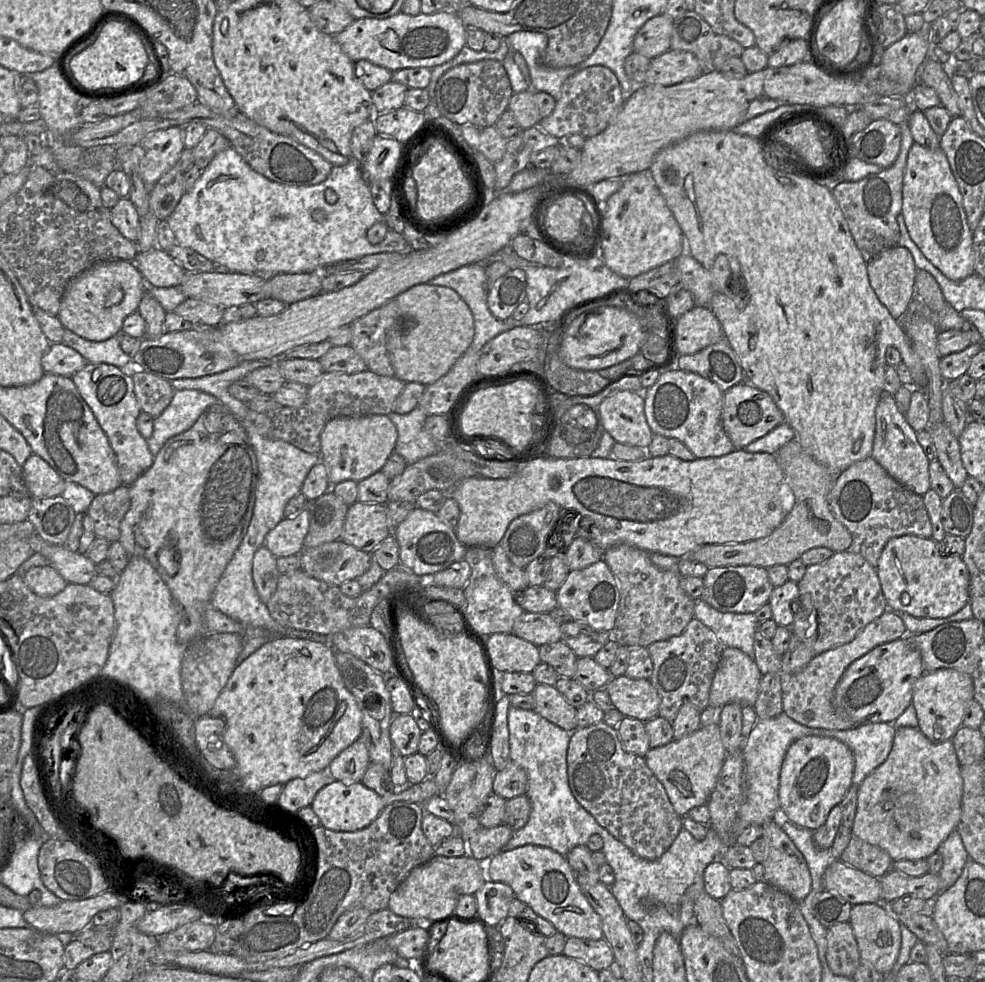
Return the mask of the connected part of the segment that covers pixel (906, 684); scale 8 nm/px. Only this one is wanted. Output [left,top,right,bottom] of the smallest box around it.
[833,635,925,726]

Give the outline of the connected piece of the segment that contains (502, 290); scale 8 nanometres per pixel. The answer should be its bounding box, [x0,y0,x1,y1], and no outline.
[488,269,526,320]

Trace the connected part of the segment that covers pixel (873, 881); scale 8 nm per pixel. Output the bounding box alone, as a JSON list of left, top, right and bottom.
[822,860,880,905]

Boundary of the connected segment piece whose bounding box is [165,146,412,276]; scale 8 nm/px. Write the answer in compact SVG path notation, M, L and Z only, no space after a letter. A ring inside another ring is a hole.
M230 146L219 152L211 160L208 166L203 169L199 179L190 190L184 192L174 211L165 220L168 222L171 230L173 231L178 245L191 248L211 260L217 264L217 268L219 268L217 270L227 270L248 275L273 276L279 273L311 273L319 271L330 264L361 258L367 255L412 250L410 249L410 245L404 238L403 234L399 234L391 229L388 229L387 234L381 243L372 245L368 242L366 237L367 231L375 223L385 220L384 215L377 210L373 202L370 185L363 175L361 163L355 159L351 159L345 165L334 166L327 179L320 184L311 186L289 186L273 182L254 171L244 161L241 155L232 146ZM329 189L333 190L337 194L337 200L333 204L326 201L325 193Z

